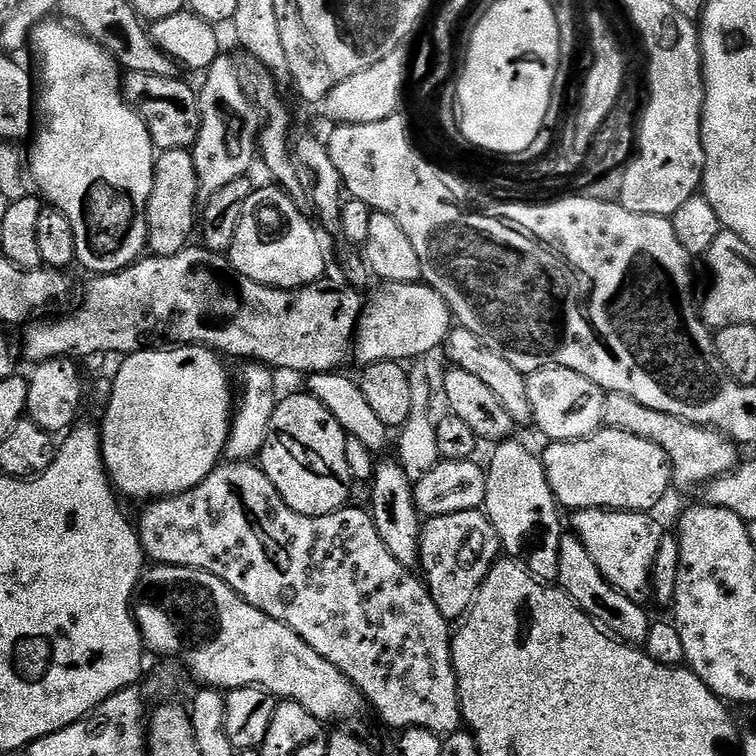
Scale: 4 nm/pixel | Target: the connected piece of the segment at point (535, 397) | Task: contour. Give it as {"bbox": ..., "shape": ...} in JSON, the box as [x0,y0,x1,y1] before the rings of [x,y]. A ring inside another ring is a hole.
{"bbox":[528,366,604,441],"shape":[[[558,366],[540,368],[528,376],[528,393],[535,427],[540,427],[549,441],[586,438],[599,432],[604,424],[604,389],[574,370]]]}

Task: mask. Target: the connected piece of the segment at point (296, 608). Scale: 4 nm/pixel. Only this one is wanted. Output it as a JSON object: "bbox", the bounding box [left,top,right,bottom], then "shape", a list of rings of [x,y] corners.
{"bbox":[138,460,461,734],"shape":[[[252,460],[221,462],[197,488],[189,488],[186,492],[156,498],[143,505],[144,513],[140,516],[140,524],[138,520],[140,545],[144,547],[145,557],[156,564],[177,564],[187,568],[201,568],[222,578],[243,600],[249,600],[275,620],[293,628],[311,648],[318,650],[318,654],[322,654],[331,664],[338,666],[356,683],[367,703],[371,707],[372,704],[376,707],[381,718],[390,727],[397,728],[397,730],[426,728],[437,734],[461,731],[460,695],[458,694],[456,671],[452,665],[453,633],[450,631],[450,621],[442,618],[438,606],[434,606],[434,598],[423,579],[413,569],[406,568],[402,562],[398,562],[398,558],[394,558],[394,554],[390,554],[390,550],[386,550],[386,542],[382,542],[371,515],[365,509],[363,512],[360,508],[352,507],[345,506],[339,508],[337,512],[331,512],[325,516],[303,516],[290,510],[290,506],[286,506],[282,494],[278,494],[274,482],[270,482],[270,478],[264,473],[259,463]]]}

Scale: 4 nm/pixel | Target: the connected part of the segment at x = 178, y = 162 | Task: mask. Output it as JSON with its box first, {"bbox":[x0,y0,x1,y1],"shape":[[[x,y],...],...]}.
{"bbox":[146,148,199,256],"shape":[[[175,148],[160,152],[156,157],[154,190],[150,190],[150,198],[146,206],[147,251],[151,255],[169,256],[178,254],[178,250],[189,247],[191,240],[188,239],[194,236],[198,228],[199,195],[198,170],[194,168],[191,151],[186,148]]]}

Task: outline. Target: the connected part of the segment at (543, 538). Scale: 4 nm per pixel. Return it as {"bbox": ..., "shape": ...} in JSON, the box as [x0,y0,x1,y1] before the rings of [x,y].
{"bbox":[483,438,566,582],"shape":[[[517,438],[499,441],[492,452],[492,461],[486,464],[488,477],[486,478],[486,498],[483,511],[488,513],[492,525],[500,535],[503,551],[509,557],[524,564],[537,580],[552,582],[560,575],[558,570],[558,556],[560,554],[560,539],[566,534],[566,528],[560,525],[562,509],[556,502],[556,496],[550,490],[543,459],[536,456]]]}

